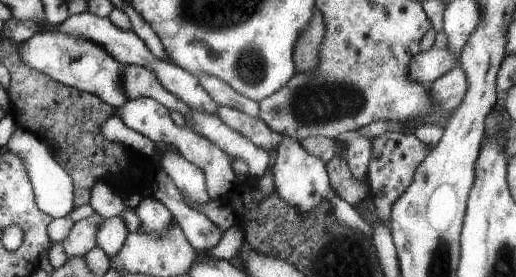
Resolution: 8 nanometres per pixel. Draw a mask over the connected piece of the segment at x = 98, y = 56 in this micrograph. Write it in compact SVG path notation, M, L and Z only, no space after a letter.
M57 31L38 32L20 42L19 55L30 68L62 84L99 96L115 109L119 110L128 100L121 83L126 65L120 64L103 46L95 42Z

